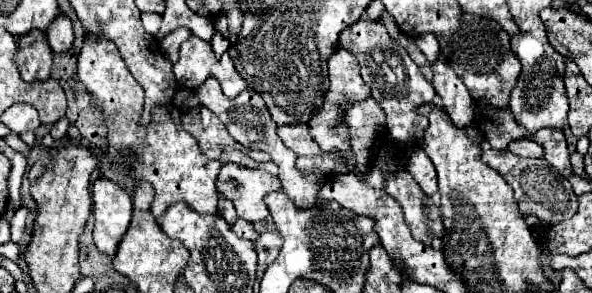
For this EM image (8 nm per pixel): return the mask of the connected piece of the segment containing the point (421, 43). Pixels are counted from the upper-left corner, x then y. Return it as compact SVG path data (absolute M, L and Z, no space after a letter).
M431 33L419 35L419 37L415 39L415 43L417 43L417 47L425 53L425 57L427 57L431 63L437 59L437 55L439 55L439 43L437 43L435 35L431 35Z

